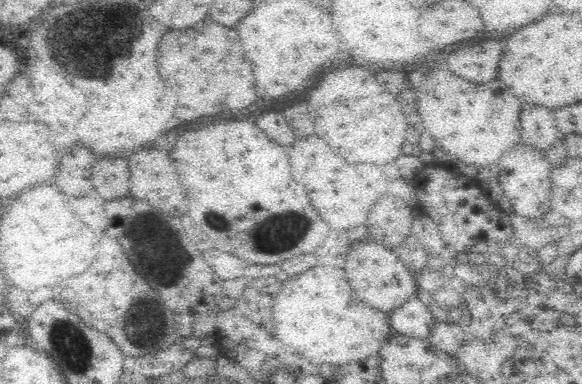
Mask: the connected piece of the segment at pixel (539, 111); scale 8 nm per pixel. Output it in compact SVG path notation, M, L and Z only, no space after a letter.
M523 103L521 105L521 134L523 142L545 151L562 138L555 131L555 119L551 109Z

